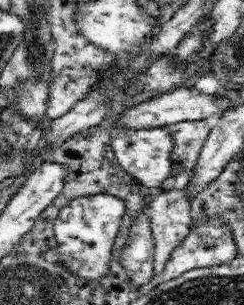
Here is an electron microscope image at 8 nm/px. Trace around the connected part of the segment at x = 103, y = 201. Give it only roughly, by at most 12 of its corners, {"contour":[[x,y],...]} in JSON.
{"contour":[[124,199],[71,200],[54,222],[60,262],[76,278],[110,272]]}

